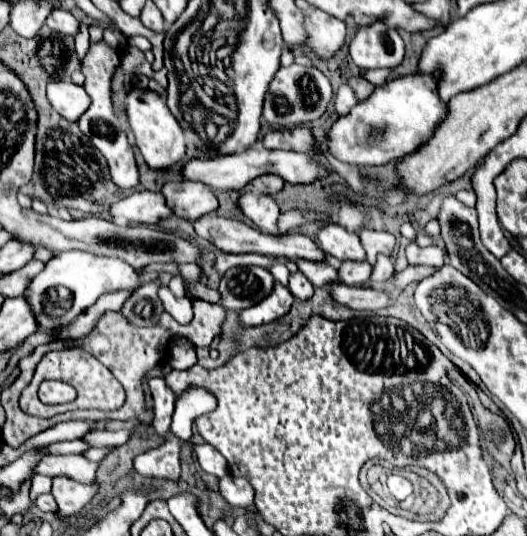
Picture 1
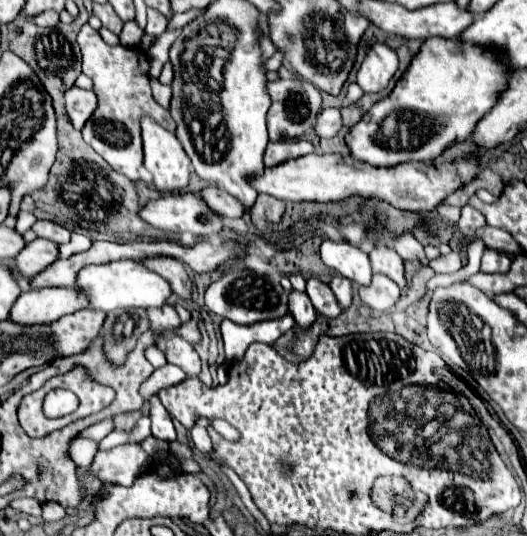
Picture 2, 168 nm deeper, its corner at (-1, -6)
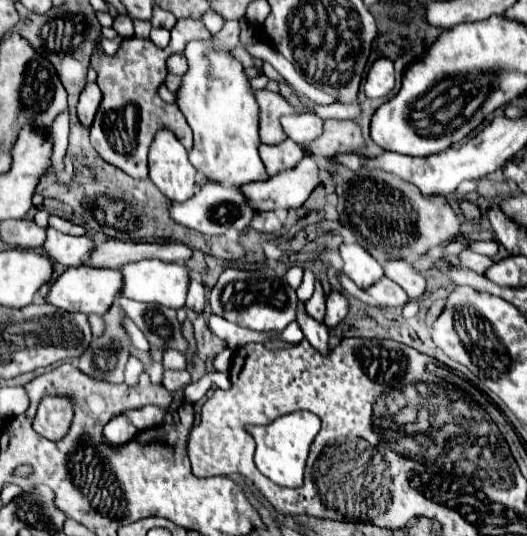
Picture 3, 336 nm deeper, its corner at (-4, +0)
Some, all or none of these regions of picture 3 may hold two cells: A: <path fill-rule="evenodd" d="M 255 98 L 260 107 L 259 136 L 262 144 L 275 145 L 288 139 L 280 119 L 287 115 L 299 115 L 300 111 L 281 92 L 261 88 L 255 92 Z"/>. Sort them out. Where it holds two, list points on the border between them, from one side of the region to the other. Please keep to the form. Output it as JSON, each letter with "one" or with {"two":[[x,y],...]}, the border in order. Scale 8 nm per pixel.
{"A":"one"}

